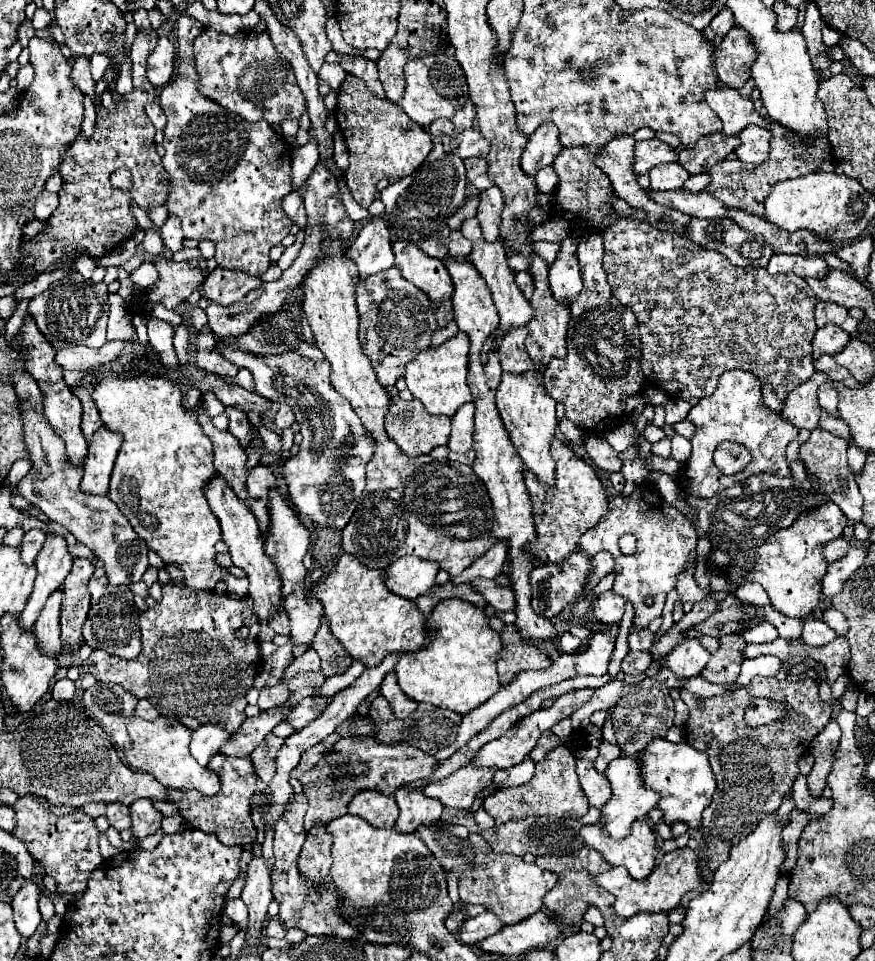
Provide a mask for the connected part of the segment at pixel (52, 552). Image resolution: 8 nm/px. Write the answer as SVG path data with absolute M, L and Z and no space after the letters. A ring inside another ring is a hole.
M57 534L47 536L43 550L39 552L37 562L35 562L35 568L37 568L35 586L27 600L23 616L19 620L19 628L23 632L33 632L41 608L45 606L47 598L63 586L63 580L71 570L71 562L73 558L67 552L65 538Z

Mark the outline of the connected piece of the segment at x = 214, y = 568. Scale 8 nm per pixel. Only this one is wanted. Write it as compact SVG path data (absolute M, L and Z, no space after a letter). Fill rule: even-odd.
M109 374L103 376L93 390L93 402L101 414L103 426L111 432L123 434L123 444L115 460L111 474L109 498L117 508L127 516L133 530L143 538L149 550L157 552L165 564L177 564L183 570L183 580L195 590L213 590L219 580L227 584L231 596L245 596L247 582L245 578L235 578L227 570L215 564L213 546L221 540L221 528L207 506L203 486L215 474L213 466L213 446L209 438L199 430L193 414L187 414L181 406L183 392L181 386L159 376L129 376L129 374Z

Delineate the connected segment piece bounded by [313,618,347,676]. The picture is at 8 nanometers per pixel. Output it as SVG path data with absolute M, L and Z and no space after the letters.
M323 618L323 626L319 628L319 634L315 636L313 650L321 658L321 670L325 676L333 676L333 654L347 654L343 650L343 646L339 646L339 642L335 642L335 638L331 638L325 618Z

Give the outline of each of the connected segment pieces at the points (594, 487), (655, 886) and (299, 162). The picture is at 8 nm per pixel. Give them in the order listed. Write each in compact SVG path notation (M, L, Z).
M555 438L551 444L551 456L557 462L555 486L547 486L539 482L531 472L525 470L525 484L531 496L533 518L537 528L537 540L531 542L527 550L545 562L561 562L571 552L575 552L579 536L609 514L609 500L595 470L589 464L585 464L581 458L577 458L575 452L565 442Z
M677 848L673 852L667 852L661 856L661 860L657 862L655 870L651 872L651 876L647 876L645 880L631 880L631 876L627 874L627 870L623 870L623 866L611 868L605 874L599 874L595 878L595 884L601 886L603 890L611 892L615 896L615 912L621 918L629 918L637 912L667 912L679 906L681 898L691 892L691 890L699 890L701 886L701 874L699 874L699 850L691 850L691 848Z
M309 140L309 144L305 144L303 148L297 148L293 152L293 170L291 170L293 190L299 190L307 182L313 166L317 162L319 162L319 152L317 152L313 140Z

